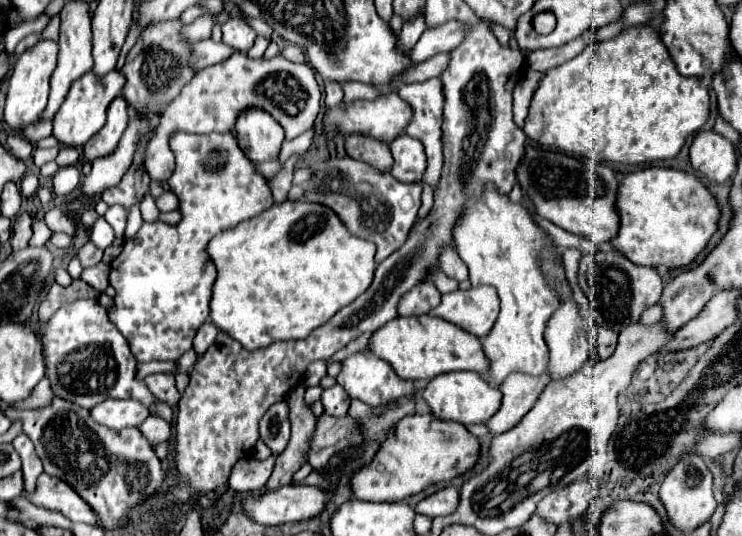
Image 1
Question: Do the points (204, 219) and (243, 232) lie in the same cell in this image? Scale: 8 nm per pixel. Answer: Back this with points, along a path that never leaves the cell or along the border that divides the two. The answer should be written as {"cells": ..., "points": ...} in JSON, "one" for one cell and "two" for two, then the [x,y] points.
{"cells":"two","points":[[215,280],[216,266],[207,252],[207,246],[215,237],[215,234],[232,228],[243,220],[254,218],[257,214],[262,214],[274,203]]}

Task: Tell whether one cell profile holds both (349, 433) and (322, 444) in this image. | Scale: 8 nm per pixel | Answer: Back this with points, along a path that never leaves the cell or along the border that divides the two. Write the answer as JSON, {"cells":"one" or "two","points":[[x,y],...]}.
{"cells":"one","points":[[335,436]]}

